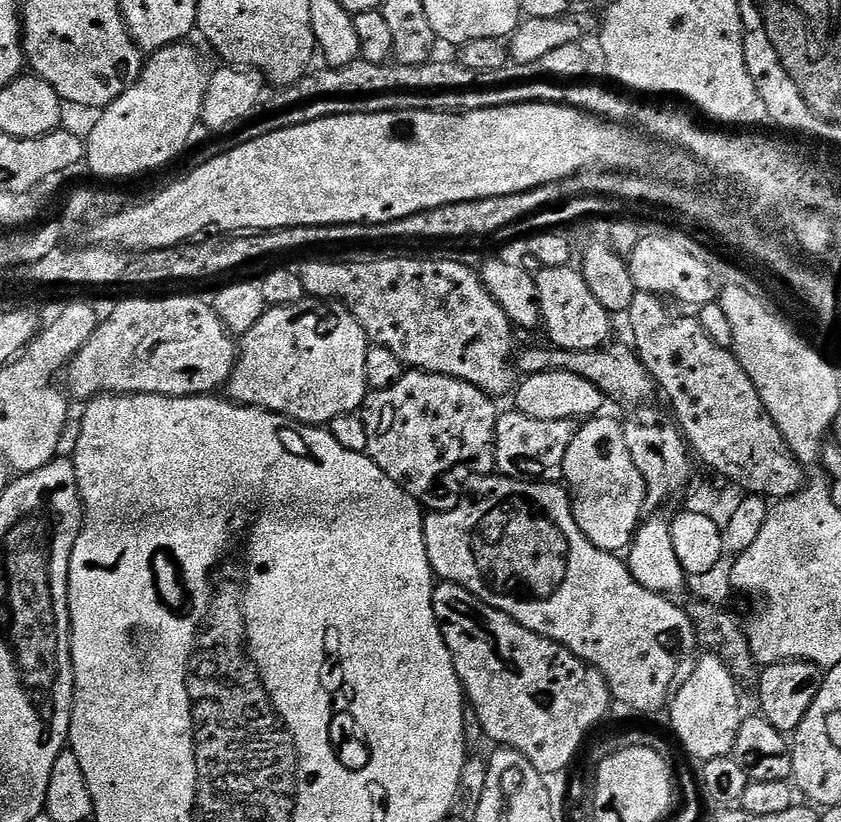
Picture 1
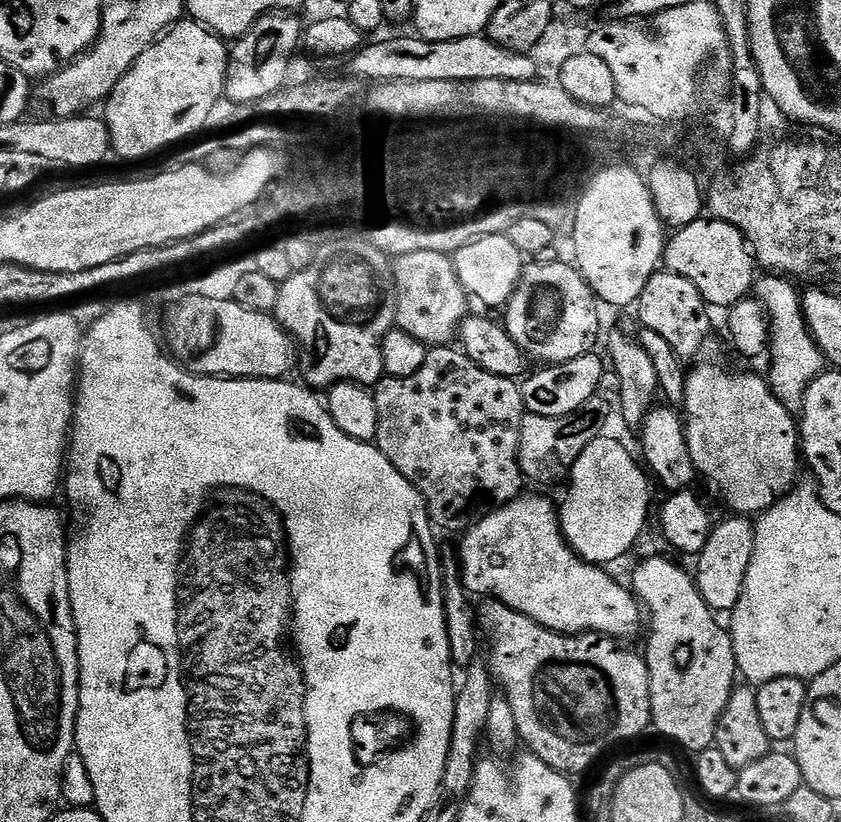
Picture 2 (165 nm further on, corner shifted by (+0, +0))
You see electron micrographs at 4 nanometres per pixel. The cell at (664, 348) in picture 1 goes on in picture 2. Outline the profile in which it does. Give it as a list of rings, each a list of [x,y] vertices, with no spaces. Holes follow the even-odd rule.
[[[657,270],[646,282],[638,301],[640,320],[644,328],[654,330],[674,350],[680,361],[695,361],[700,351],[712,336],[712,316],[710,305],[698,294],[698,286],[690,278],[682,278],[667,270]]]

